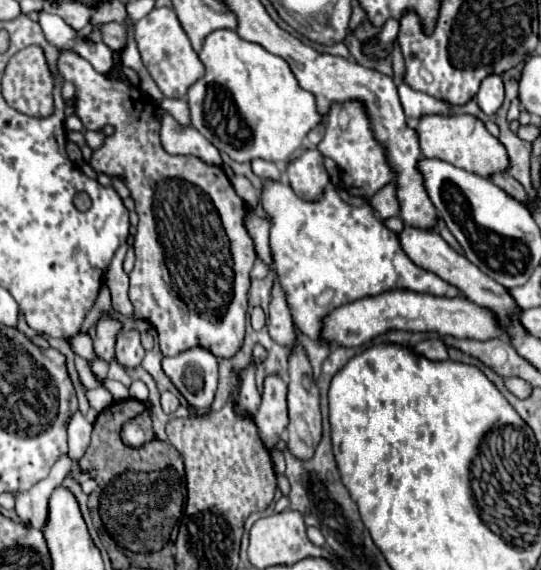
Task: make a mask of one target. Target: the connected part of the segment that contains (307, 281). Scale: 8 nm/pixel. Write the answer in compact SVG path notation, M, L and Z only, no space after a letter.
M267 181L261 191L261 205L267 211L271 219L271 251L275 257L275 271L279 277L281 287L287 293L287 301L291 303L295 325L301 333L307 337L319 341L321 339L321 327L325 315L329 315L333 309L363 299L381 295L391 289L405 289L405 291L417 291L417 293L431 293L439 297L457 297L459 289L443 281L431 271L425 271L417 267L405 251L399 247L399 239L393 231L389 231L381 219L375 217L375 211L371 205L363 207L351 207L347 205L337 189L333 185L327 185L323 191L321 201L303 201L299 199L289 185L281 185L277 181Z

